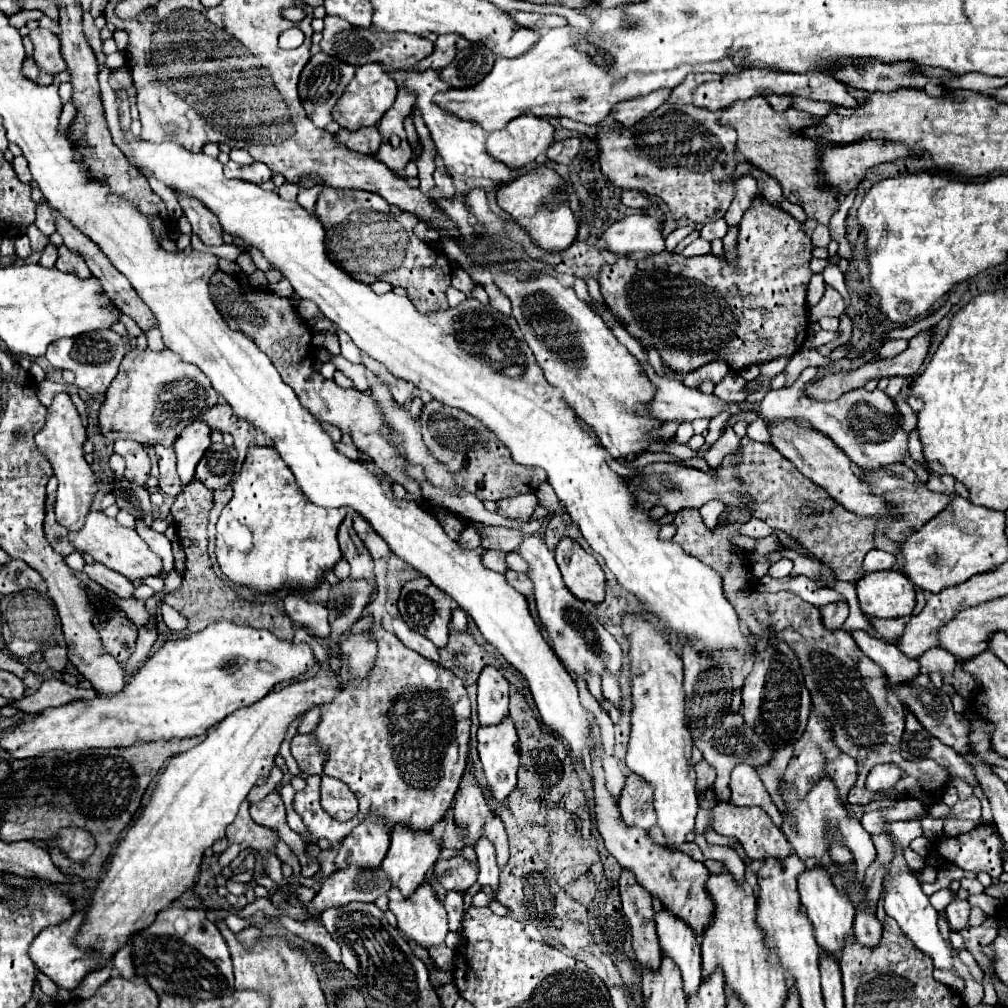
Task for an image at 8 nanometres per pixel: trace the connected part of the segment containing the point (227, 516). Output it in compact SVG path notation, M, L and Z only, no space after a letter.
M250 445L242 471L234 481L234 497L216 525L218 565L228 579L250 589L278 591L290 587L312 593L324 573L342 557L336 533L346 513L348 507L324 509L312 505L274 447Z

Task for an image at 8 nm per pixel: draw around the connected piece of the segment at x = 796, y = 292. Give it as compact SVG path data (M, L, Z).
M758 193L738 229L738 269L712 253L702 259L668 251L646 259L620 257L614 265L604 265L600 291L610 311L628 323L628 333L642 345L654 345L670 369L688 373L714 359L726 359L734 371L742 371L748 365L762 365L784 355L790 357L803 345L808 335L806 287L812 277L810 259L812 243L802 223Z

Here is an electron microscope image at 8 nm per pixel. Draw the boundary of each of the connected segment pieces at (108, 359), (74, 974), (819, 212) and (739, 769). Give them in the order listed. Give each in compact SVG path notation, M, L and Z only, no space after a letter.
M102 329L96 333L82 333L80 337L70 337L70 339L60 339L48 345L46 349L46 359L58 367L58 369L70 369L76 375L76 385L84 389L88 395L102 395L110 381L118 373L118 365L124 359L128 347L124 345L122 337L114 333L112 329Z
M74 913L70 919L62 921L60 925L52 925L52 927L46 927L44 931L38 933L38 937L32 941L30 949L28 949L28 957L32 959L34 967L44 973L46 977L50 977L58 987L64 987L68 991L72 991L82 979L84 975L88 975L96 963L98 963L98 955L92 953L92 951L86 951L86 949L80 949L80 947L74 947L70 941L76 937L80 925L82 925L82 915L80 913Z
M752 97L748 101L736 101L722 111L720 123L732 125L738 131L738 153L766 175L780 181L784 197L790 203L804 203L806 215L814 217L818 223L828 225L830 217L836 211L838 197L820 181L818 161L822 145L810 137L804 137L802 131L816 125L818 119L796 109L788 109L784 113L772 109L764 97Z
M736 765L732 769L730 777L730 805L736 807L753 807L762 808L770 816L773 823L782 828L782 816L776 805L772 803L764 783L756 775L756 771L750 765Z

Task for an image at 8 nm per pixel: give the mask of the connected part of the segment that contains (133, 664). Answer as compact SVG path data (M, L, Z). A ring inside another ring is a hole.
M140 627L140 633L138 633L138 641L136 641L136 651L132 653L132 657L128 659L128 665L126 665L126 675L134 675L136 669L148 659L150 655L150 649L156 641L156 629L146 629L146 627Z

